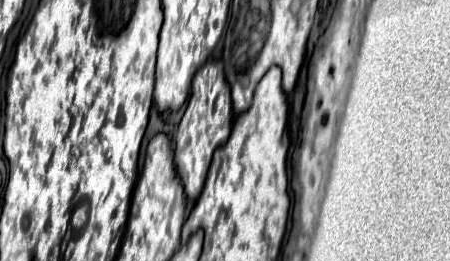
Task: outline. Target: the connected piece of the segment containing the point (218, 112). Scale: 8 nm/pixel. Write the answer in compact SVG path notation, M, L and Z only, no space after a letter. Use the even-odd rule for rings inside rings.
M208 61L194 77L188 107L174 137L176 139L174 161L178 167L178 177L184 185L186 197L190 201L196 201L198 195L202 193L208 167L212 161L212 153L218 147L222 147L222 143L226 143L226 139L230 137L232 121L234 121L234 113L232 113L232 103L230 103L230 85L224 79L224 71L220 69L220 63Z

